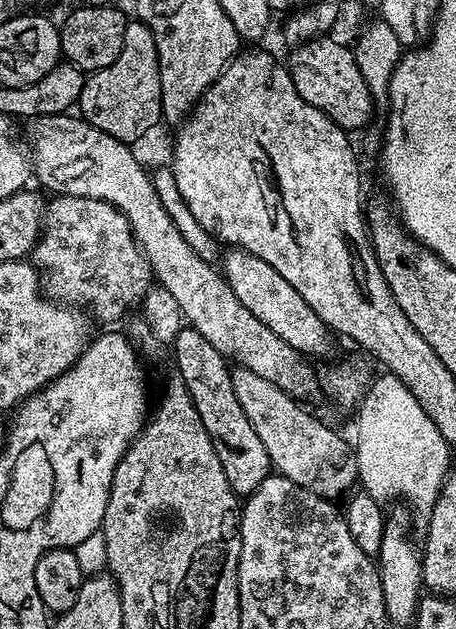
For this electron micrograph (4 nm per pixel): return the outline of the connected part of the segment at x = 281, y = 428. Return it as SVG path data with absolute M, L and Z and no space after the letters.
M238 365L230 375L236 398L267 449L271 468L320 497L341 500L347 494L346 479L358 478L357 457L351 444L346 444L332 428L309 415L295 396L284 393L272 385L272 381L264 381L264 377L256 377L252 369Z

